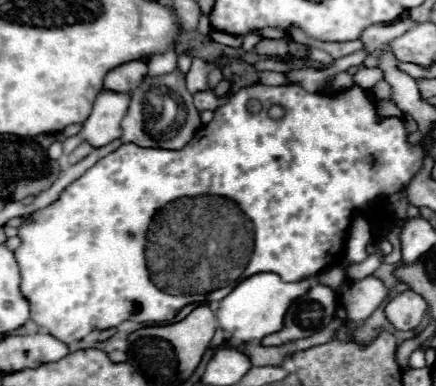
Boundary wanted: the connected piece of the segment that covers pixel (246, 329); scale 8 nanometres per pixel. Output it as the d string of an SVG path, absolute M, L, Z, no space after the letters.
M256 273L254 277L248 277L246 281L238 283L236 289L220 301L220 307L216 313L218 323L234 341L240 341L240 343L260 341L262 337L282 329L282 317L286 315L290 301L306 293L308 287L310 287L308 279L296 281L296 283L284 283L276 273Z

